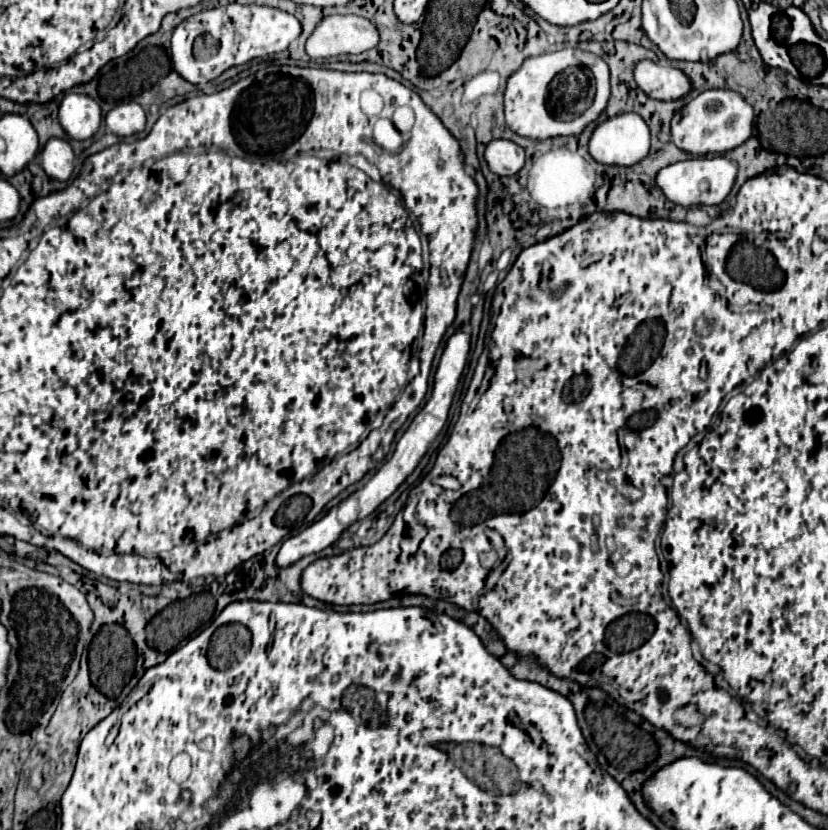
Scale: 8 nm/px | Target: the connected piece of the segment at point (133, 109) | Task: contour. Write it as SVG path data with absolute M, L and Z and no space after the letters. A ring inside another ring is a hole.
M125 102L115 106L105 116L107 128L117 136L131 136L145 130L145 110L137 102Z

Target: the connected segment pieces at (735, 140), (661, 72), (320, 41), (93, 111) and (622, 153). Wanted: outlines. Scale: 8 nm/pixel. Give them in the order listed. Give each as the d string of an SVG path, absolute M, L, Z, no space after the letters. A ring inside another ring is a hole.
M703 90L689 100L671 120L671 142L691 154L725 152L743 144L753 130L753 108L733 90Z
M639 60L633 78L637 86L655 100L679 100L691 90L687 76L679 68L653 60Z
M331 14L317 24L317 30L313 30L305 42L305 50L315 60L337 54L359 54L373 48L377 42L377 30L367 18Z
M69 92L59 104L59 122L75 140L91 138L101 122L99 102L87 94Z
M635 112L599 122L589 140L589 154L601 164L633 166L649 152L649 126Z

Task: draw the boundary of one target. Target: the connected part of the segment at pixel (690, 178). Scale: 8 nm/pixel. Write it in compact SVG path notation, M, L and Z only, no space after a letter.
M715 154L715 156L701 156L685 162L675 162L657 172L657 186L663 190L663 194L681 206L693 206L693 204L721 204L727 194L731 192L731 186L737 176L737 164L729 158Z

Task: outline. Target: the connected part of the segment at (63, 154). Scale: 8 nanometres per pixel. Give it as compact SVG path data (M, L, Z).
M49 138L41 152L41 166L49 178L67 180L73 172L73 148L63 138Z

